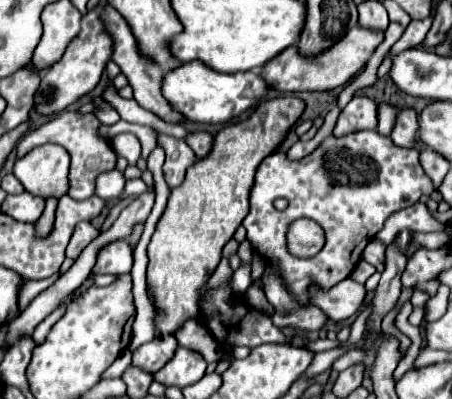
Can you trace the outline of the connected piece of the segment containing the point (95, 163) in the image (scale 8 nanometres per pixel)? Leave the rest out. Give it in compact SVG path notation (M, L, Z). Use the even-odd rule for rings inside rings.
M73 110L63 112L57 118L45 122L37 130L31 130L27 136L23 136L23 140L17 146L17 158L23 158L35 146L41 146L41 144L47 144L47 142L63 146L71 154L71 168L69 168L68 175L69 196L75 200L90 198L95 194L95 183L98 175L116 167L116 155L109 148L107 140L97 136L99 126L101 124L99 124L99 120L93 114L81 116L79 112L73 112Z

